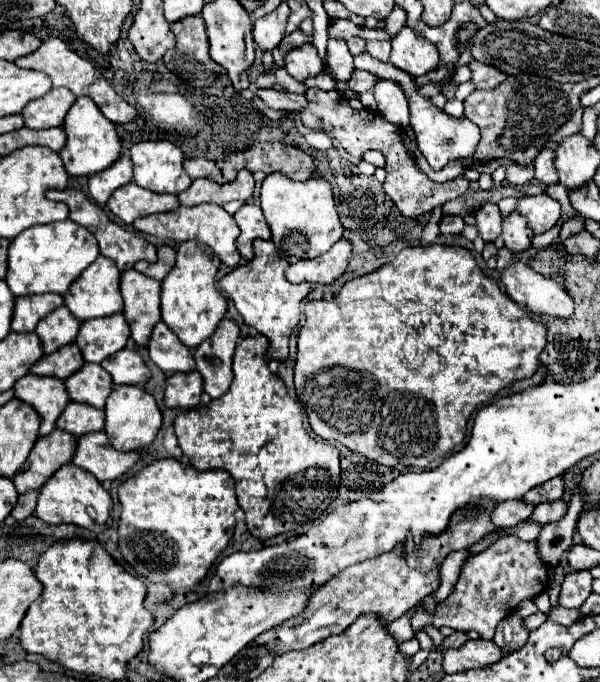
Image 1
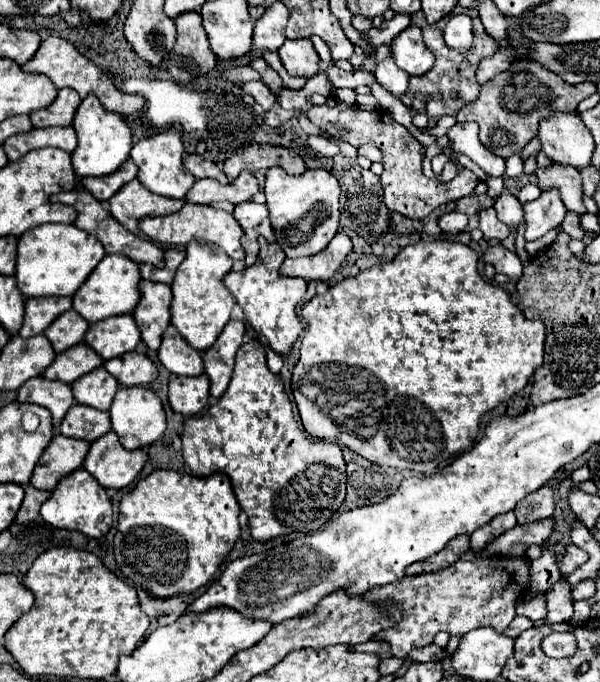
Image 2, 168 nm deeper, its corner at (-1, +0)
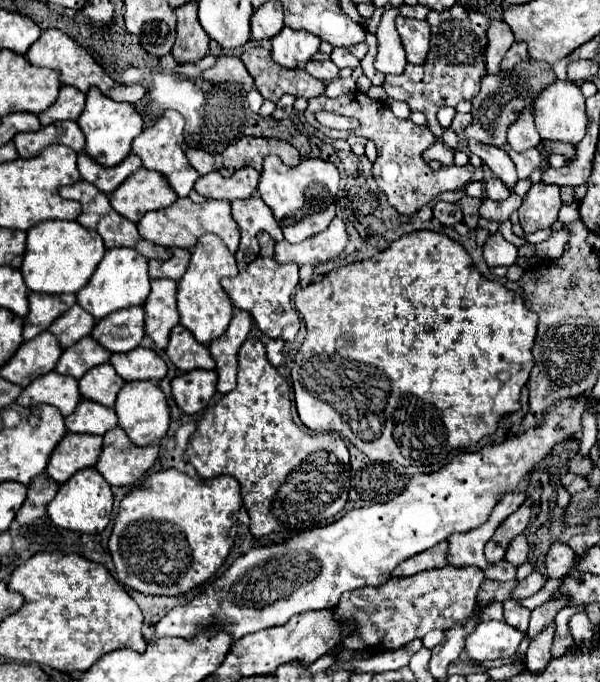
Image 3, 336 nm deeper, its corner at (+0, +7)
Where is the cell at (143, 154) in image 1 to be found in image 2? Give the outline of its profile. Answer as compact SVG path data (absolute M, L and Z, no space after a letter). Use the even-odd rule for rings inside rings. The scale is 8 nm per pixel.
M171 128L167 132L161 132L157 136L151 136L151 138L145 138L145 140L139 140L133 148L131 148L131 160L137 164L139 172L137 172L137 178L139 182L155 192L155 194L161 194L161 196L167 196L167 198L185 198L187 190L193 186L195 178L183 168L183 142L181 142L181 134L179 134L181 128Z

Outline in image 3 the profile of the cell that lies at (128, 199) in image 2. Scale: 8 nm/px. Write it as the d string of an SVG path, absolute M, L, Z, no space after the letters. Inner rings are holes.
M144 167L132 173L124 185L120 185L110 195L112 209L134 223L138 223L144 213L164 209L174 201L176 193L172 193L172 187L168 181L164 181L164 175L148 171Z

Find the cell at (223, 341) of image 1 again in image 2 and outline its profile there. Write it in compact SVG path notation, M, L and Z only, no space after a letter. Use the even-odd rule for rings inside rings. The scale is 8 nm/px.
M229 320L215 340L215 344L203 352L203 366L205 374L211 380L211 396L219 398L231 380L233 364L235 364L235 354L243 342L245 326L239 320Z

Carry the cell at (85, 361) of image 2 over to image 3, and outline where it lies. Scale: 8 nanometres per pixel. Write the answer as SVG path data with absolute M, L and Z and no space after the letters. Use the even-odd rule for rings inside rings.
M84 337L62 353L62 357L56 365L56 371L62 375L80 379L86 371L90 371L96 365L106 363L110 357L112 357L112 353L108 349L104 349L98 341L94 341L92 337Z

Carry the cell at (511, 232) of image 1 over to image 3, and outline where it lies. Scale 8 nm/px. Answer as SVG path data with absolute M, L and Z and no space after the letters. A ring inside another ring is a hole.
M486 177L484 179L484 193L488 199L504 201L510 195L510 189L498 177Z

